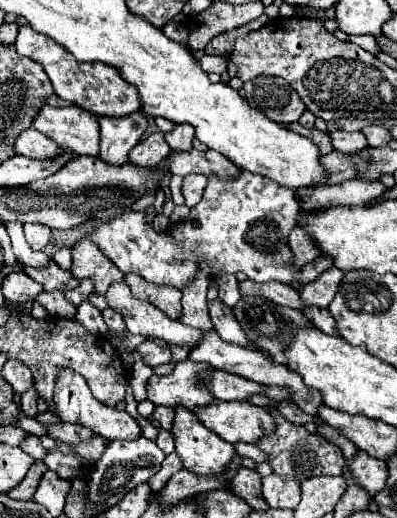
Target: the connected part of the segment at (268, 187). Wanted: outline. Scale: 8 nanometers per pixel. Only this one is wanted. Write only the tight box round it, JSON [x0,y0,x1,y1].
[88,171,300,289]

